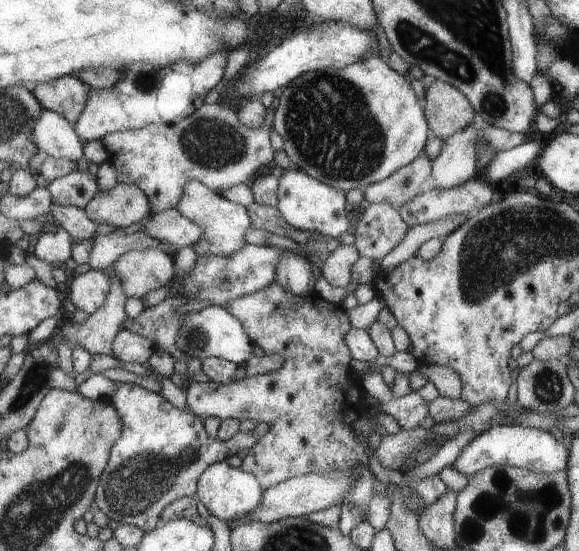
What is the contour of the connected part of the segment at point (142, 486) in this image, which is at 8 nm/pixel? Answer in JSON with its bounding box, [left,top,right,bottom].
[96,383,260,532]

